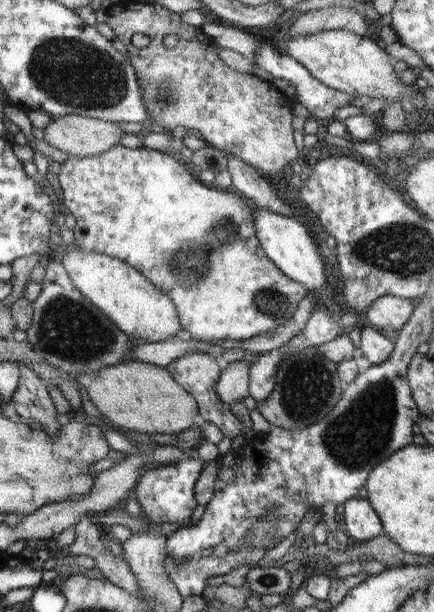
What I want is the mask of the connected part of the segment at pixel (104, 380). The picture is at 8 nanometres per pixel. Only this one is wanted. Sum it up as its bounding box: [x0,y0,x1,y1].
[87,361,199,437]

